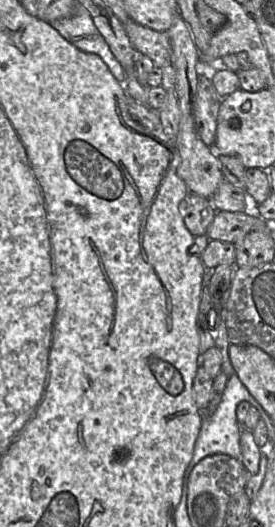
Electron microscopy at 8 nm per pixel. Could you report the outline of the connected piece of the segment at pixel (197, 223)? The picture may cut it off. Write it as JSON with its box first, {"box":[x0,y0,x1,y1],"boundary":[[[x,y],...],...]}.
{"box":[179,193,217,237],"boundary":[[[189,193],[185,200],[180,202],[179,210],[186,228],[194,237],[207,234],[217,211],[210,199],[194,193]]]}

